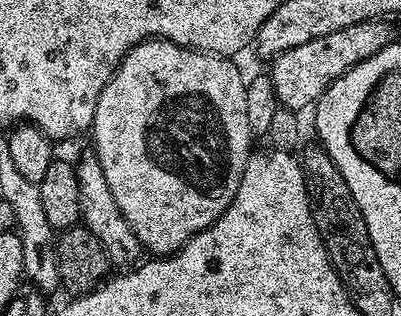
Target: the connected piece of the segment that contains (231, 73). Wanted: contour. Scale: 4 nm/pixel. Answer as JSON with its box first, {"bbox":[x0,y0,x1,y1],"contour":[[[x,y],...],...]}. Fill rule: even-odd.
{"bbox":[92,39,252,256],"contour":[[[146,39],[140,45],[133,47],[122,58],[118,70],[114,72],[108,85],[104,85],[104,93],[100,93],[100,101],[96,101],[92,128],[93,150],[103,167],[104,178],[116,199],[116,205],[120,207],[120,212],[127,219],[128,225],[132,227],[133,233],[151,256],[172,255],[175,251],[180,250],[192,236],[200,233],[205,227],[213,225],[224,213],[224,209],[228,209],[232,197],[236,197],[236,189],[240,185],[244,165],[252,150],[252,144],[250,144],[252,136],[248,129],[248,117],[244,113],[247,80],[242,79],[234,62],[233,58],[224,55],[209,55],[207,51],[193,51],[191,47],[181,47],[175,43],[169,43],[167,39]]]}

